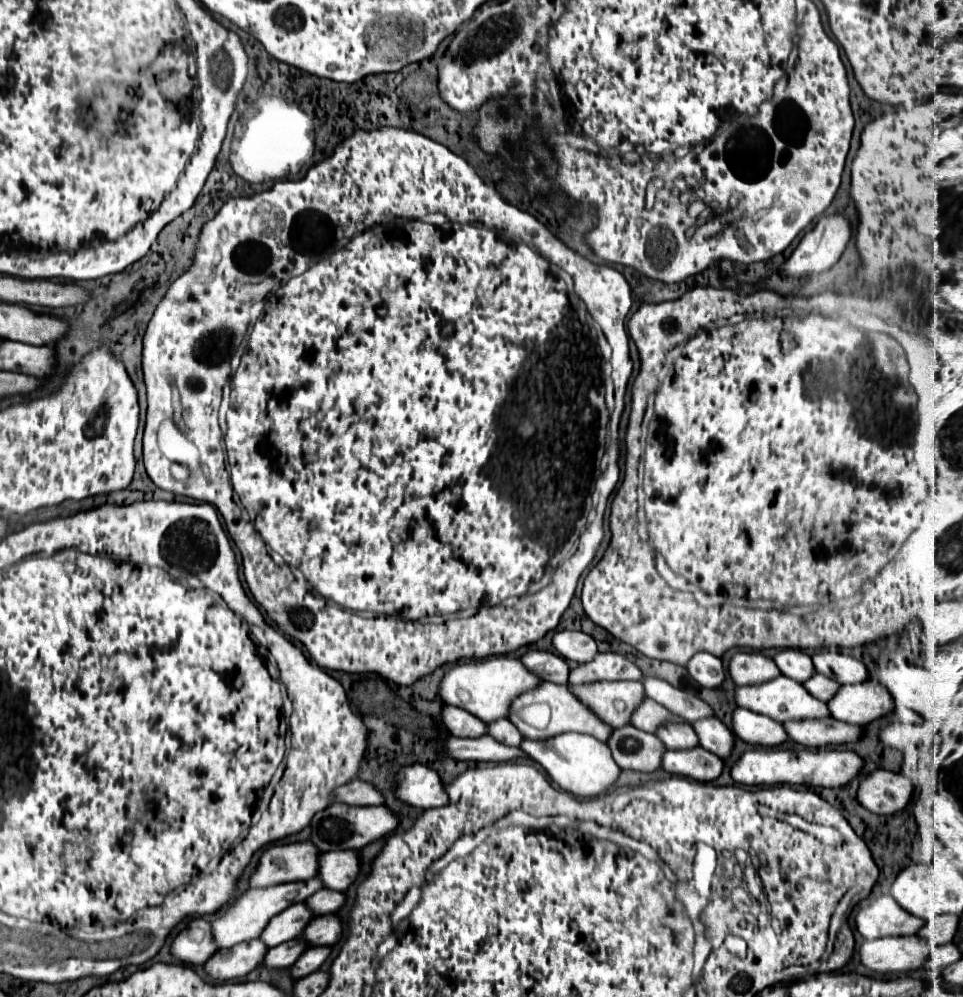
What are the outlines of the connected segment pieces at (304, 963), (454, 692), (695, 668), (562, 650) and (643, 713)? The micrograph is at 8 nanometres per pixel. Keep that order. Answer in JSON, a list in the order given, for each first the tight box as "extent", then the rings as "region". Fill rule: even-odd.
[{"extent":[292,945,332,979],"region":[[[324,945],[324,947],[310,947],[310,949],[304,953],[304,957],[300,957],[300,959],[292,965],[292,975],[294,975],[296,979],[302,979],[302,977],[318,971],[318,969],[322,967],[322,963],[328,959],[330,951],[332,951],[332,947],[326,947],[326,945]]]},{"extent":[440,655,540,723],"region":[[[496,655],[496,657],[486,657],[482,661],[452,665],[452,669],[444,675],[440,683],[440,695],[446,705],[466,709],[468,713],[488,723],[500,717],[508,717],[508,705],[512,705],[512,697],[526,693],[526,689],[536,689],[536,685],[540,685],[540,679],[528,669],[524,669],[520,659]]]},{"extent":[686,653,724,689],"region":[[[696,653],[686,669],[692,679],[702,687],[718,689],[724,683],[724,665],[718,657],[710,653]]]},{"extent":[552,631,598,663],"region":[[[558,631],[552,643],[564,659],[570,659],[576,663],[592,661],[592,657],[596,657],[598,653],[596,641],[590,635],[580,631]]]},{"extent":[632,699,684,733],"region":[[[644,699],[644,703],[632,715],[632,725],[646,731],[646,733],[656,733],[656,729],[660,725],[664,725],[664,721],[672,721],[672,719],[684,721],[682,717],[676,717],[674,713],[668,713],[668,709],[664,709],[656,701]]]}]

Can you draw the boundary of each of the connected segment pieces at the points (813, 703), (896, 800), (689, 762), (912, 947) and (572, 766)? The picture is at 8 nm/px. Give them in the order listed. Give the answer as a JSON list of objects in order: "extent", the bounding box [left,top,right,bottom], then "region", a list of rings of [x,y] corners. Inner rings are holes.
[{"extent":[736,675,830,723],"region":[[[784,675],[766,681],[762,685],[752,685],[752,687],[738,687],[736,689],[736,703],[744,709],[752,709],[754,713],[760,715],[768,715],[770,719],[778,721],[778,723],[786,723],[786,721],[802,721],[802,719],[816,719],[816,717],[830,717],[828,713],[828,705],[822,703],[820,699],[812,697],[804,685],[796,683],[794,679],[788,679]]]},{"extent":[858,769,914,815],"region":[[[876,769],[858,789],[858,801],[876,815],[892,815],[902,811],[914,793],[914,785],[900,773]]]},{"extent":[662,747,724,783],"region":[[[696,747],[686,751],[666,751],[662,767],[672,775],[682,775],[702,783],[710,783],[720,777],[724,763],[714,753]]]},{"extent":[860,935,930,973],"region":[[[920,935],[912,937],[882,937],[864,941],[860,947],[862,963],[878,973],[914,971],[924,965],[930,955],[930,945]]]},{"extent":[520,733,622,799],"region":[[[562,733],[546,741],[524,739],[520,749],[524,749],[534,761],[538,761],[546,769],[546,773],[552,777],[552,781],[556,781],[564,791],[570,791],[572,795],[584,797],[584,799],[602,795],[608,787],[616,783],[622,771],[616,765],[616,761],[612,761],[608,745],[584,733]]]}]

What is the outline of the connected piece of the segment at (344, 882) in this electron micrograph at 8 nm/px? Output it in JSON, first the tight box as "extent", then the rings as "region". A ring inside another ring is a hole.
{"extent":[318,851,360,891],"region":[[[330,851],[320,855],[318,877],[326,889],[346,891],[360,873],[360,853],[350,851]]]}

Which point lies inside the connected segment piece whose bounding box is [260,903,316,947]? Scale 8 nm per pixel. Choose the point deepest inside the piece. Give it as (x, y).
(288, 925)

